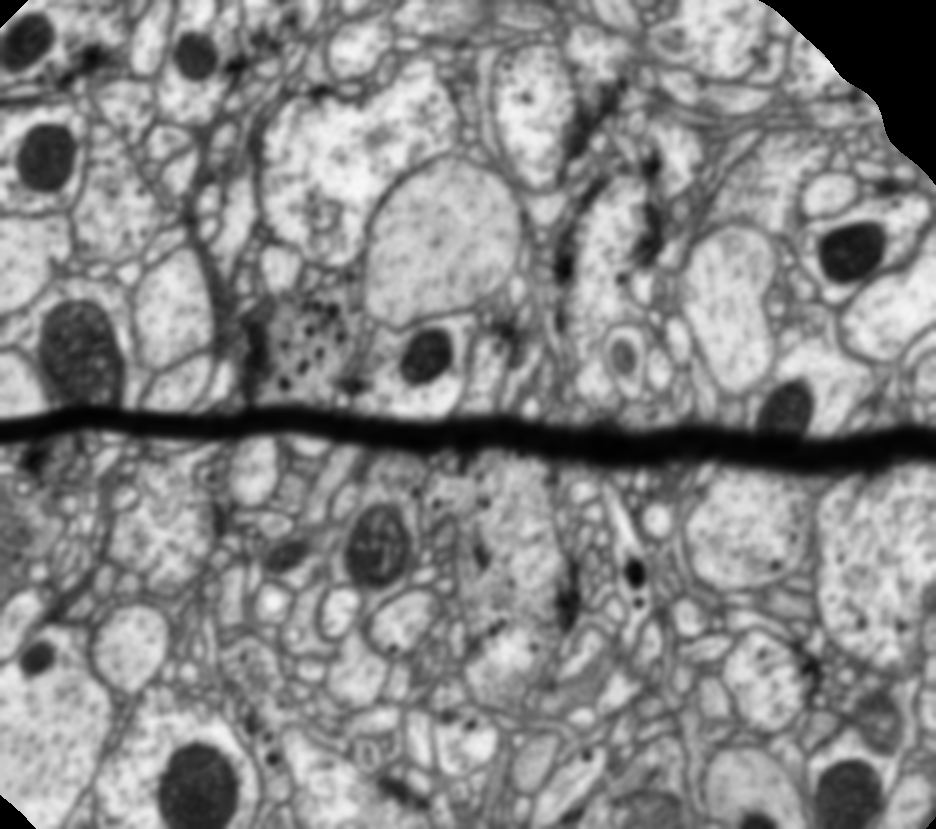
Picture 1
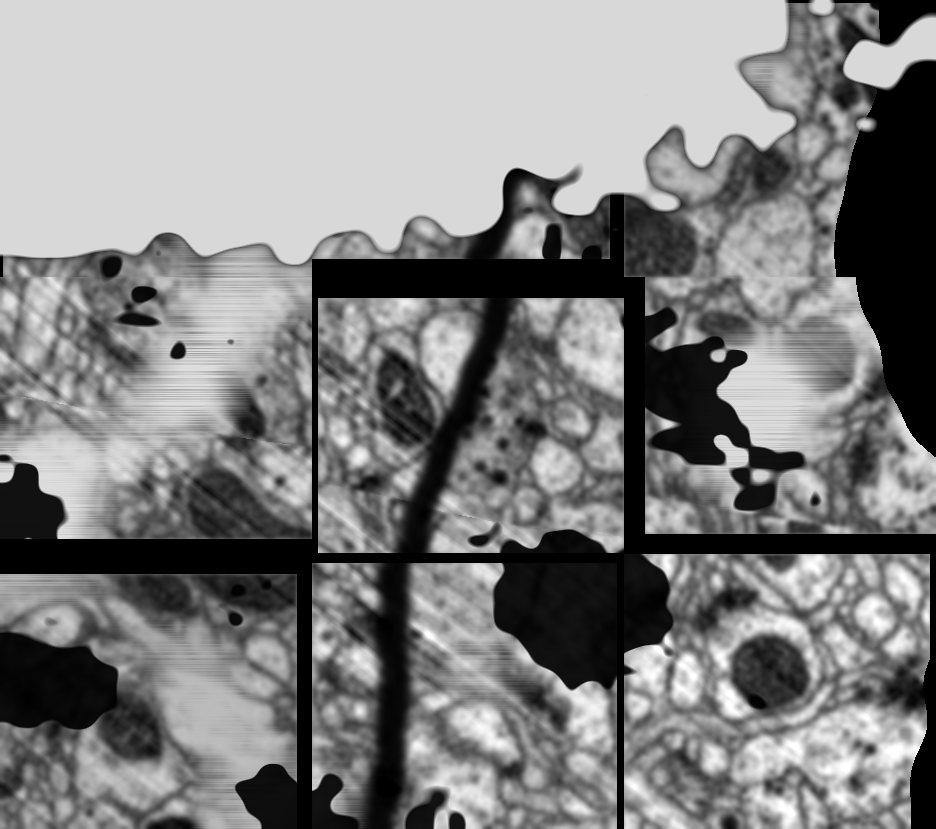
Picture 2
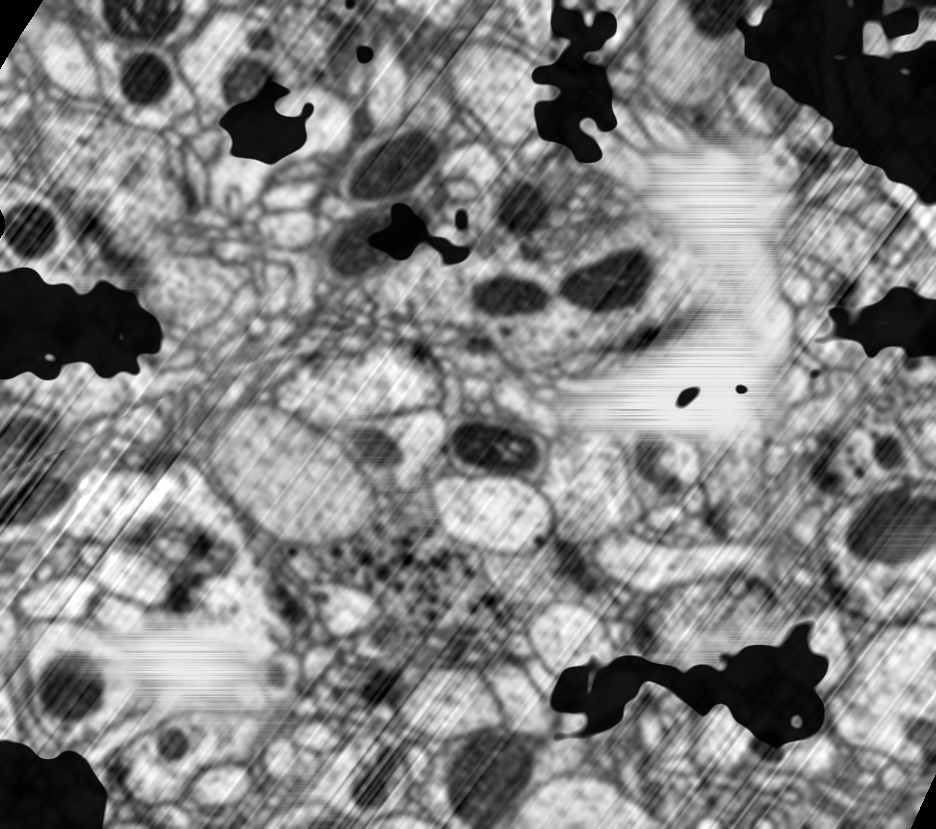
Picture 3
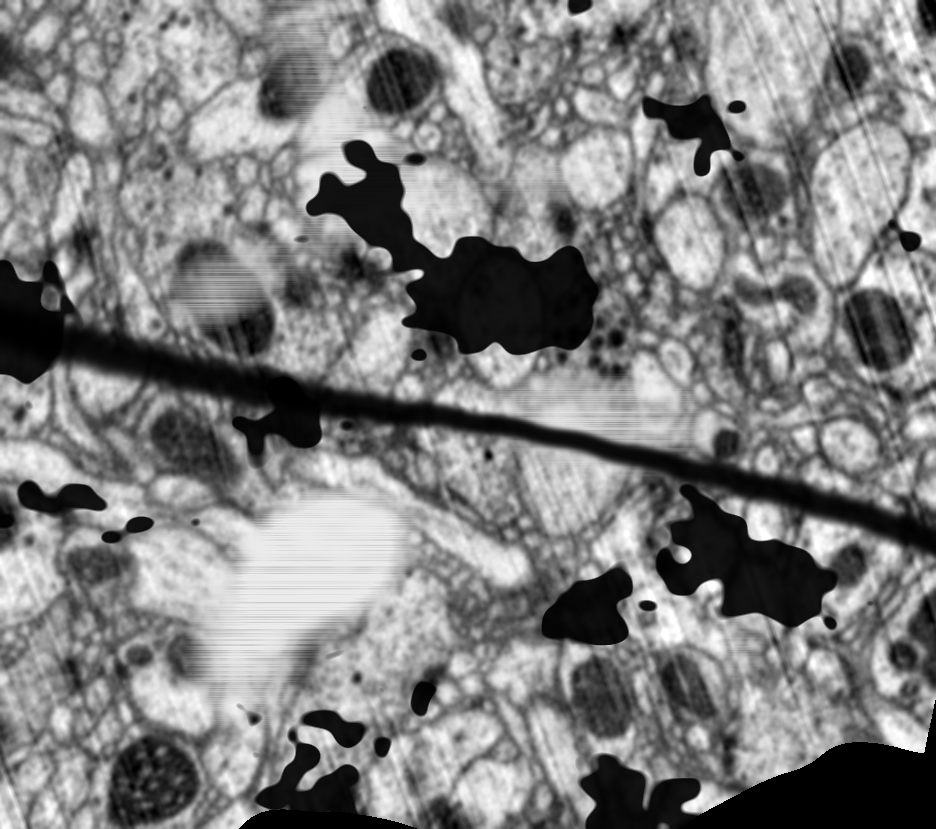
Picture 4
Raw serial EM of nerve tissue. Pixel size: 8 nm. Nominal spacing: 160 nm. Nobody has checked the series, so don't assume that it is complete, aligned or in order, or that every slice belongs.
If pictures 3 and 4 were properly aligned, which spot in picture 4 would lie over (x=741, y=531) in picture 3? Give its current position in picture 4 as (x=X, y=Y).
(x=420, y=61)

